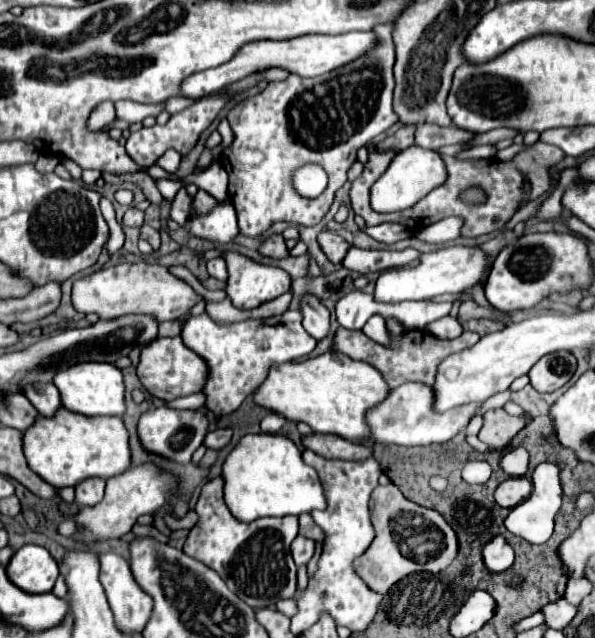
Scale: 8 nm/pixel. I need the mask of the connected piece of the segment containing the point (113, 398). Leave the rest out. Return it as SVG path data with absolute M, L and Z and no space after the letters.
M76 363L74 367L54 375L52 383L60 391L62 407L80 415L122 415L124 405L124 379L122 371L112 363Z

